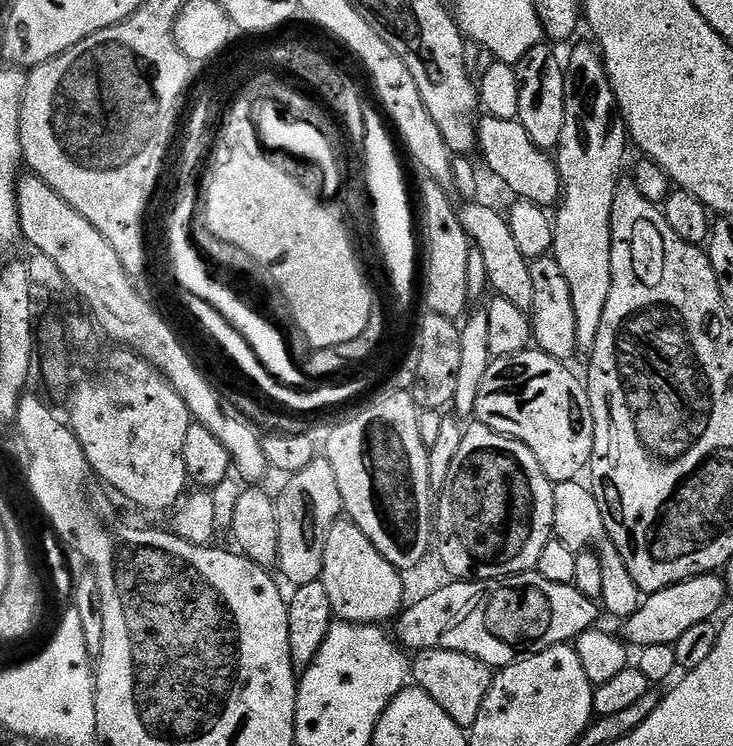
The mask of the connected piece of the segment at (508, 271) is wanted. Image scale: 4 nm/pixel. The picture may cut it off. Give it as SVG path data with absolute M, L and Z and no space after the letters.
M468 202L463 205L464 208L459 209L462 230L466 230L469 241L482 250L491 291L497 297L512 302L518 310L531 313L534 306L534 286L530 279L530 262L522 254L522 250L518 250L507 219L480 203Z

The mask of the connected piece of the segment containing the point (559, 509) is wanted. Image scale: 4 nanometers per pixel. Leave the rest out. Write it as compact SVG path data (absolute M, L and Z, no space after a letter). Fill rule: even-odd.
M580 480L562 482L554 487L554 526L555 539L566 542L574 553L591 550L596 553L602 566L602 608L605 613L619 618L627 618L640 609L642 593L630 578L630 570L626 570L626 562L622 554L618 554L618 546L609 538L606 522L602 522L602 510L598 510L598 502L594 498L591 487Z

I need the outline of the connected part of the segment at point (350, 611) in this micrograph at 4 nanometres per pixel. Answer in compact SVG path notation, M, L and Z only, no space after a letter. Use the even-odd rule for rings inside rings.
M347 518L336 521L327 535L326 550L323 551L323 574L320 581L330 599L333 615L343 623L349 624L386 624L386 621L393 621L406 604L404 600L403 573L387 562L370 542L366 534L357 528L356 524Z

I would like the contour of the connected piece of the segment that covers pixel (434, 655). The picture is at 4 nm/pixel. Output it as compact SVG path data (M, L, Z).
M427 648L425 652L415 653L410 664L410 676L415 687L426 690L426 694L430 694L430 698L434 698L434 702L438 702L438 706L442 706L442 710L446 710L446 714L450 714L450 718L465 730L474 726L478 710L482 710L482 702L492 685L493 675L493 669L478 658L454 650Z

